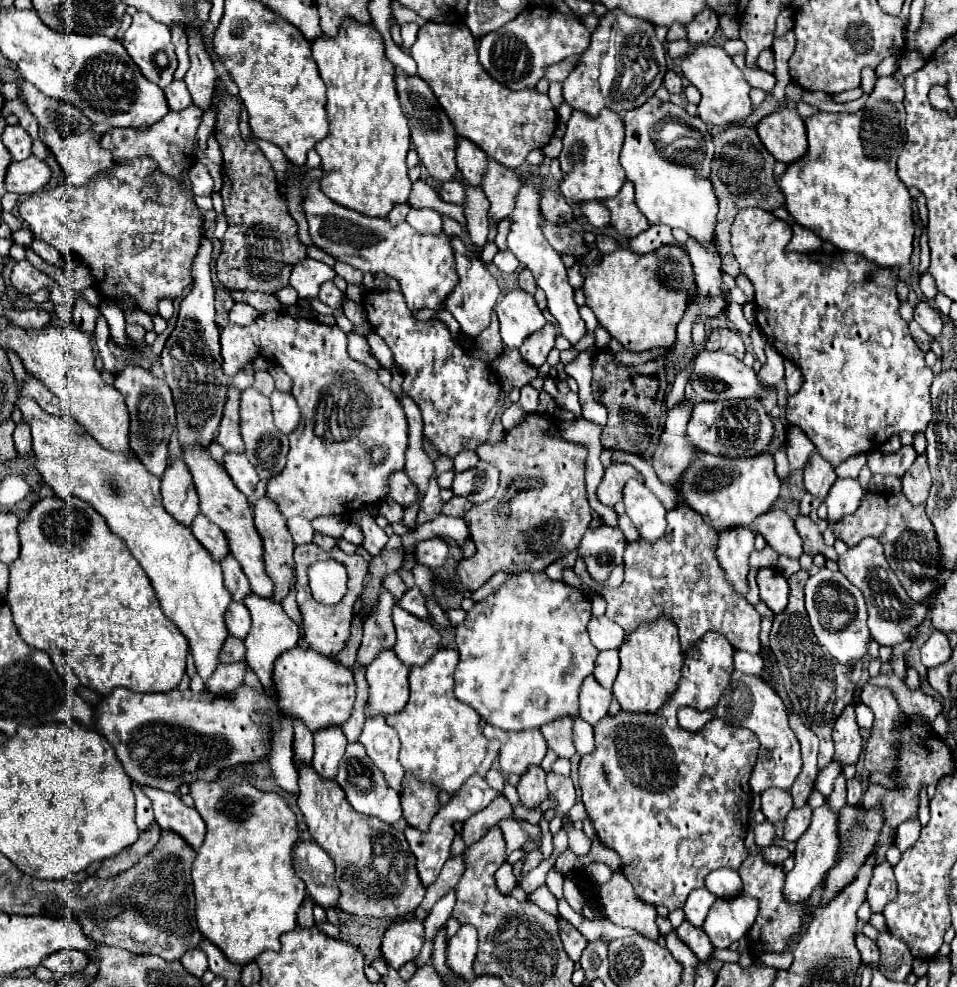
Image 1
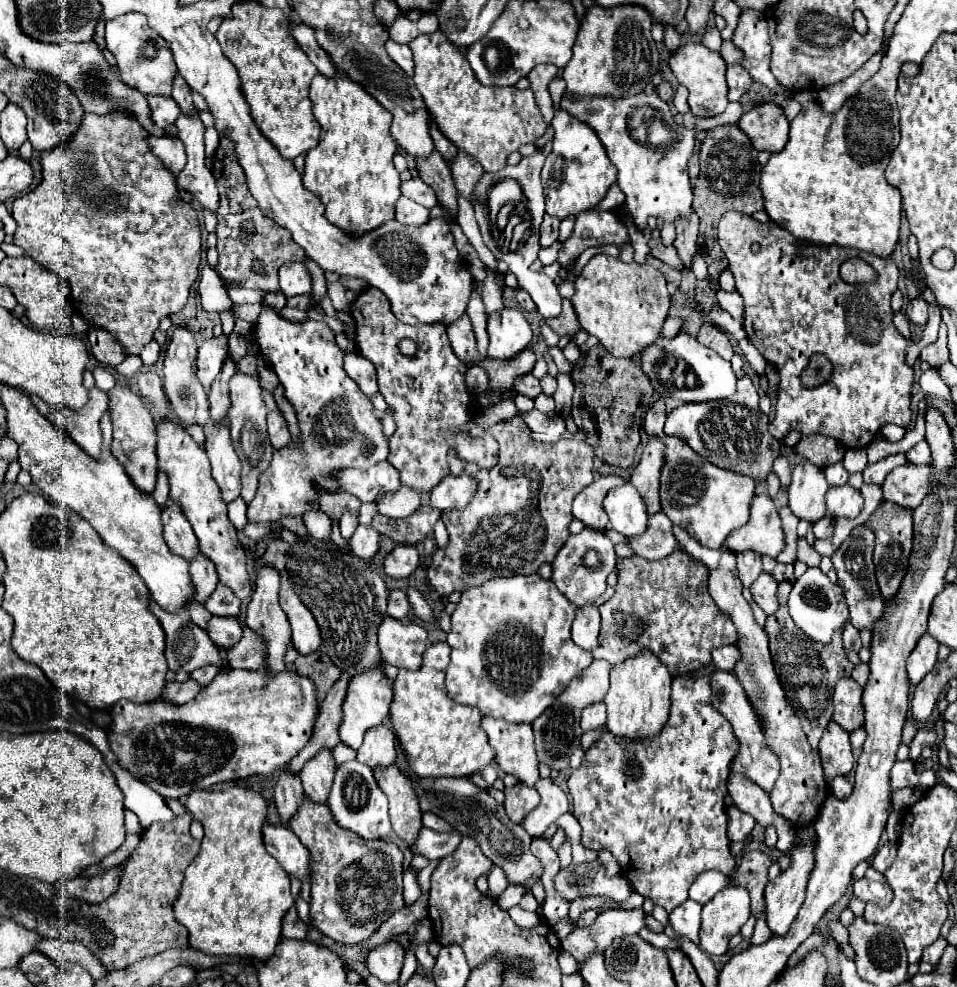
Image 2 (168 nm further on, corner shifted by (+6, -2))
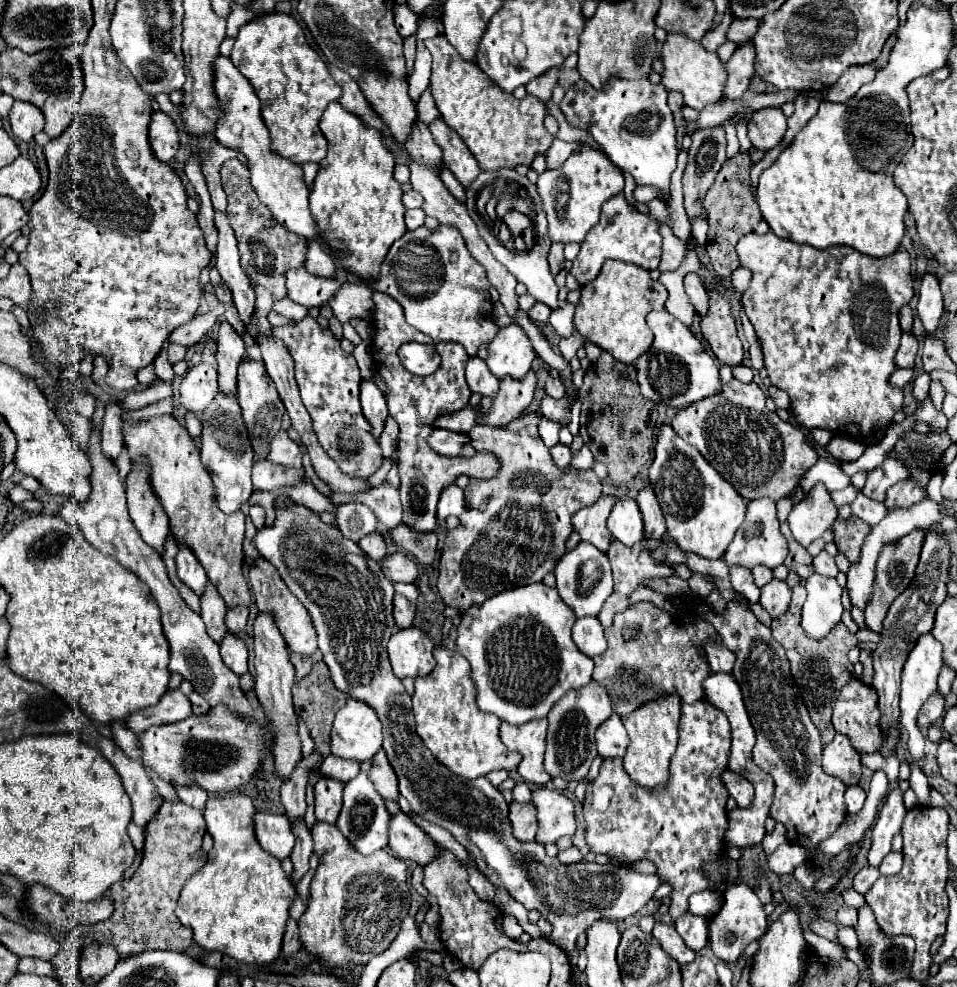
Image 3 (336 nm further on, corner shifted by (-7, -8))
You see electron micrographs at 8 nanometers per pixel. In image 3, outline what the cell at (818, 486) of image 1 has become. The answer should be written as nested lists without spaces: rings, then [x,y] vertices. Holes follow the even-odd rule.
[[[816,484],[800,504],[794,504],[786,522],[792,530],[794,540],[806,548],[812,540],[820,538],[836,518],[838,508],[832,504],[826,486]]]

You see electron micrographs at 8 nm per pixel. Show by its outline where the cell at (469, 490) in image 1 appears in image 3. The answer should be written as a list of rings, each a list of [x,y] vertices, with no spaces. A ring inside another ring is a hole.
[[[450,484],[442,490],[442,496],[438,500],[438,510],[436,510],[436,516],[440,520],[444,520],[446,516],[454,514],[454,516],[460,516],[462,512],[466,510],[466,504],[464,504],[464,490]]]

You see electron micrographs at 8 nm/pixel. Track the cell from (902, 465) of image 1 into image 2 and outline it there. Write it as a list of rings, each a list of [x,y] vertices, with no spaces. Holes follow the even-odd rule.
[[[891,454],[887,456],[885,460],[879,460],[875,464],[867,464],[865,472],[863,472],[863,480],[865,482],[871,482],[871,484],[883,484],[885,476],[897,468],[897,466],[903,466],[907,462],[905,454]]]

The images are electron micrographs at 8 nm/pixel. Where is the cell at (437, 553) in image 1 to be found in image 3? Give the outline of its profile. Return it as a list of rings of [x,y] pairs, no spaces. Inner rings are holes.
[[[390,554],[380,562],[384,576],[392,582],[414,582],[418,578],[418,566],[406,554]]]

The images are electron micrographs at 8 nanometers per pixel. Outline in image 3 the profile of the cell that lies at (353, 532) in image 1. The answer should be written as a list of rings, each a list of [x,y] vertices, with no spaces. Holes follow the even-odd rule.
[[[350,502],[350,504],[338,506],[336,526],[346,538],[358,542],[368,532],[378,530],[378,520],[376,520],[374,512],[368,506],[360,504],[360,502]]]

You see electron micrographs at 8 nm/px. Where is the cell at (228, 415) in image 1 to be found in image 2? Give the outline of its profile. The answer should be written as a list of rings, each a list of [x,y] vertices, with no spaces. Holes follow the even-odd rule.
[[[227,356],[225,366],[221,370],[221,374],[215,378],[215,382],[209,388],[209,404],[211,404],[211,420],[213,422],[225,422],[227,418],[227,410],[231,406],[229,400],[229,380],[233,378],[233,374],[237,372],[235,364],[231,362],[231,358]]]

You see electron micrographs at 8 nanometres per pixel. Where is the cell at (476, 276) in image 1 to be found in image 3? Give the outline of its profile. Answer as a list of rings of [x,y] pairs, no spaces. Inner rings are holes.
[[[478,356],[470,358],[466,364],[466,382],[468,382],[470,392],[476,392],[486,398],[494,398],[498,394],[498,386],[500,386],[500,382],[494,380],[494,376],[490,376],[486,362]]]

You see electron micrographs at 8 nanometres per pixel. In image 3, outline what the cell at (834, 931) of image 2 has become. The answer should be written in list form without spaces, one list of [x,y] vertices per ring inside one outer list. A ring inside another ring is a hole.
[[[816,918],[816,920],[810,920],[810,930],[818,936],[824,936],[828,940],[836,940],[836,924],[824,920],[824,918]]]

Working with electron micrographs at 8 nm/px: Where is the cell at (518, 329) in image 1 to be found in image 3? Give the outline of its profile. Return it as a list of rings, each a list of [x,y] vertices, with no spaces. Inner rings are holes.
[[[516,324],[500,328],[494,340],[488,344],[488,370],[498,378],[514,378],[522,380],[526,372],[532,368],[534,348],[528,342],[526,332]]]

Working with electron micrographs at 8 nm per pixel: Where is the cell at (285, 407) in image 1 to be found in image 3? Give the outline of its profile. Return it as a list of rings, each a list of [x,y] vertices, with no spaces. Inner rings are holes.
[[[278,430],[278,434],[274,436],[274,440],[270,442],[270,452],[268,452],[266,460],[272,464],[286,466],[286,468],[302,470],[302,450],[288,436],[286,430]]]

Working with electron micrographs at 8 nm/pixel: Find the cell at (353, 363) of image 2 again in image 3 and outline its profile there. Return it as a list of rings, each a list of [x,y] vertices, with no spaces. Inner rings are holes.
[[[372,380],[362,382],[362,388],[360,388],[360,404],[362,404],[364,418],[372,426],[372,430],[370,430],[372,436],[374,438],[380,438],[382,428],[384,428],[384,420],[386,420],[388,412],[386,412],[386,398],[376,388],[376,384]]]

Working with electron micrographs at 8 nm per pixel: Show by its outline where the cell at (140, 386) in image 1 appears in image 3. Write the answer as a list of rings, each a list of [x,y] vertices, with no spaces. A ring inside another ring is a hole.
[[[138,460],[132,464],[132,472],[128,474],[126,498],[128,498],[128,512],[134,522],[134,528],[142,536],[142,540],[152,546],[158,554],[164,554],[164,542],[168,536],[168,520],[158,504],[158,498],[152,496],[148,486],[148,472],[146,460]]]

